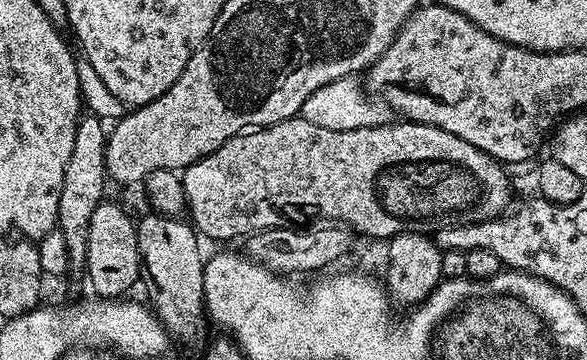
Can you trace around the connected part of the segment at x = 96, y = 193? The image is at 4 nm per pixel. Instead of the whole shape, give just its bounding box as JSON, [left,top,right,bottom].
[56,114,107,268]

